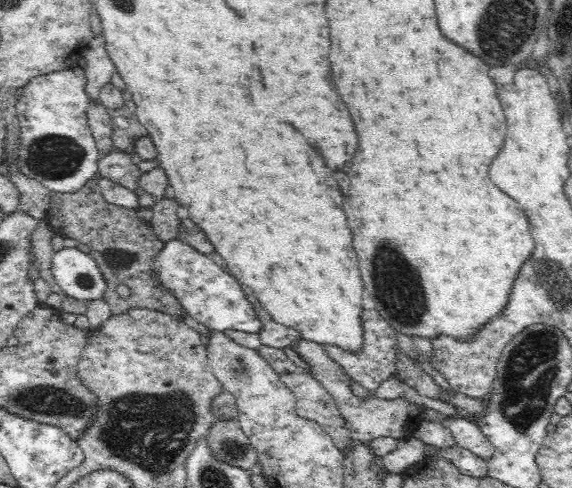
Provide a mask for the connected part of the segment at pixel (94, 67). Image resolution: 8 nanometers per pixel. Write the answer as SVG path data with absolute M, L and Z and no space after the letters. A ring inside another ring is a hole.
M92 36L87 42L86 47L81 54L85 60L85 72L87 77L87 86L85 91L91 103L101 104L100 90L110 83L117 69L106 50L105 38Z

